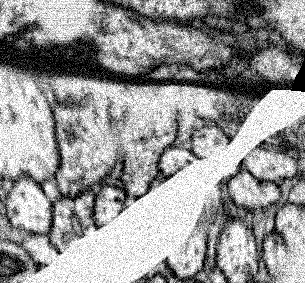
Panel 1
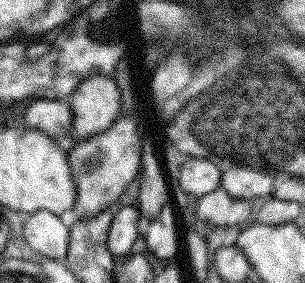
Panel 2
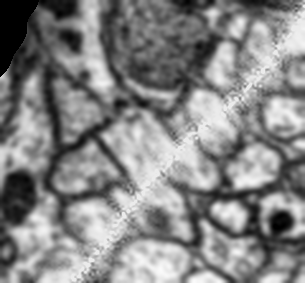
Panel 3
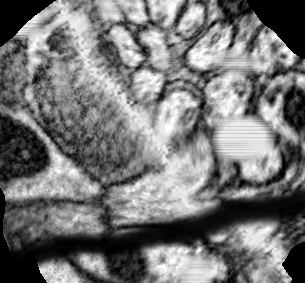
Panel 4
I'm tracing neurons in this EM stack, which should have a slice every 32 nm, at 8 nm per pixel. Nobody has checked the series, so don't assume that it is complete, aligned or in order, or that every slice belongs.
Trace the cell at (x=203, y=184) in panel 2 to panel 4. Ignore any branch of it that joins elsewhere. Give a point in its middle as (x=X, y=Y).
(x=149, y=82)

